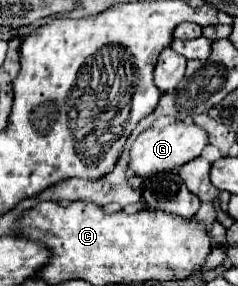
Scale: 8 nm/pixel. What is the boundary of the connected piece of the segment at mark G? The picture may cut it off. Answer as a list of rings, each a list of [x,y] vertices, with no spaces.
[[[176,120],[162,128],[148,128],[134,140],[134,144],[130,148],[130,170],[136,176],[146,178],[156,172],[180,168],[182,164],[198,158],[206,144],[208,144],[208,132],[198,124],[186,124],[186,122]]]

